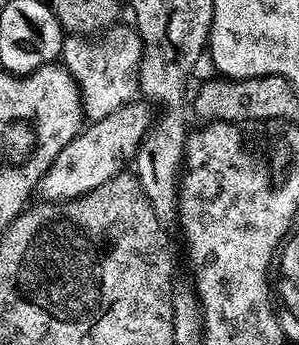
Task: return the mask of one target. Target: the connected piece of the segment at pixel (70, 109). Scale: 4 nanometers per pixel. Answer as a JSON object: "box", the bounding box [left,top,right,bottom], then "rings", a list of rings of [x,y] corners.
{"box":[25,62,83,176],"rings":[[[54,62],[25,76],[25,104],[35,105],[32,119],[41,130],[41,152],[36,152],[37,160],[33,159],[33,176],[42,176],[55,156],[83,129],[81,95],[71,73]]]}

